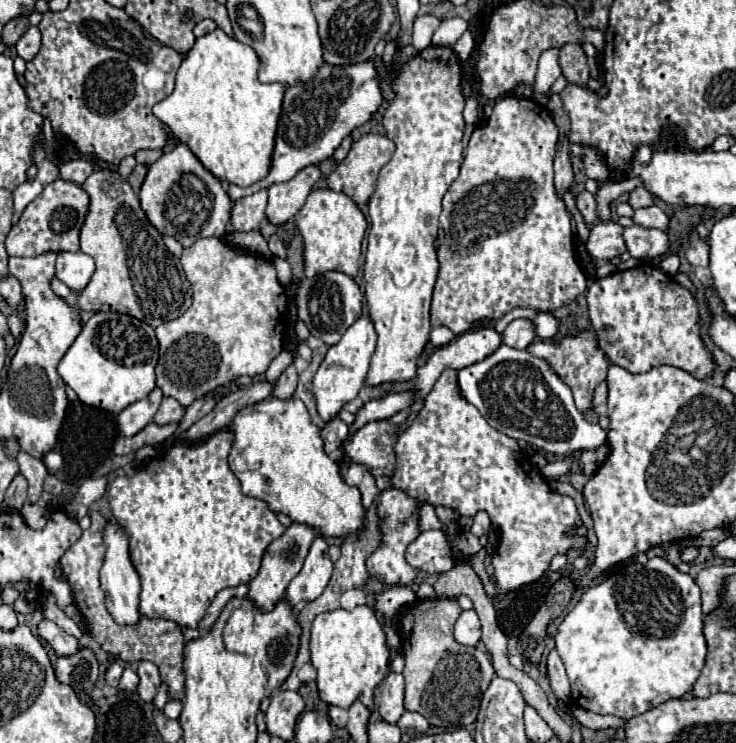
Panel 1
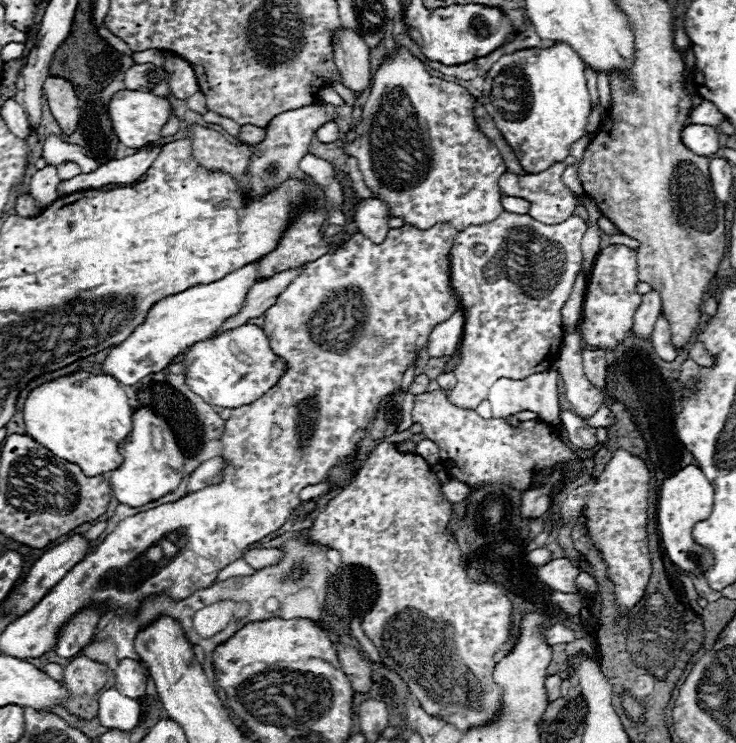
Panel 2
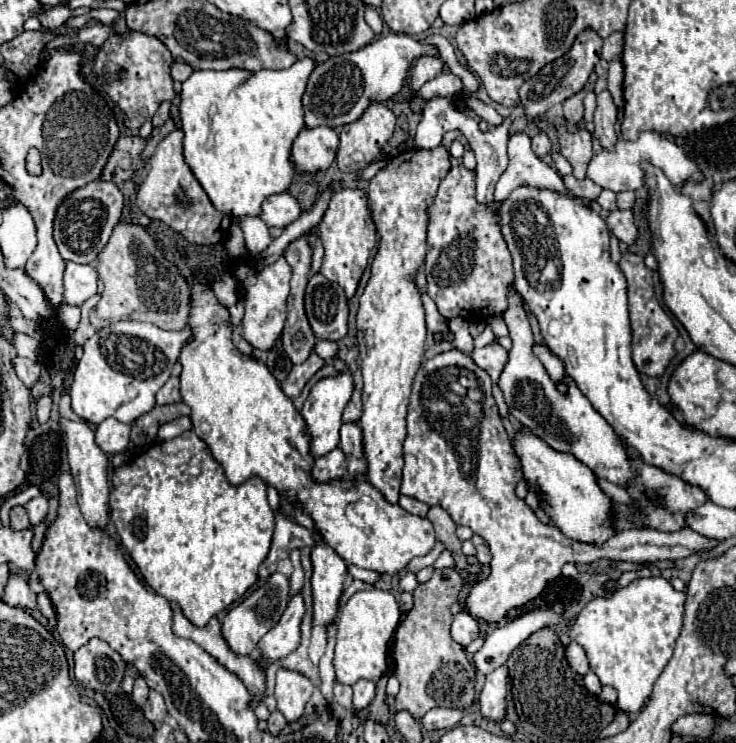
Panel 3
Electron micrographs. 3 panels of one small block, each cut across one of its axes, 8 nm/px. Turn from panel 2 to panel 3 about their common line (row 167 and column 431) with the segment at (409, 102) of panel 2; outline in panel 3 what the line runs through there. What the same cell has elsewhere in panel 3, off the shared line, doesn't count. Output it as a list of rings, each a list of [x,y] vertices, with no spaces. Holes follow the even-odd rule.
[[[448,350],[436,354],[434,358],[422,362],[414,384],[408,406],[408,436],[404,440],[404,476],[402,476],[402,494],[418,498],[428,506],[442,506],[458,526],[468,526],[474,534],[482,536],[492,552],[492,574],[488,580],[478,582],[464,598],[464,608],[478,620],[488,624],[500,622],[508,610],[520,608],[526,602],[542,594],[548,582],[560,578],[560,570],[568,562],[592,564],[600,558],[622,560],[622,562],[658,562],[658,560],[678,560],[690,556],[698,550],[714,548],[718,542],[704,538],[692,530],[678,532],[660,532],[660,530],[618,530],[602,548],[592,544],[582,544],[566,538],[556,526],[542,524],[536,514],[514,494],[516,484],[522,480],[522,470],[518,458],[514,456],[510,438],[502,426],[498,406],[492,398],[492,382],[486,370],[478,368],[474,360],[460,352]]]

